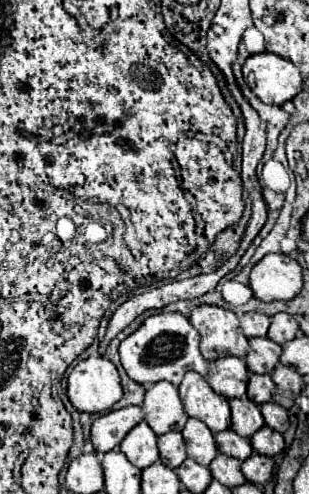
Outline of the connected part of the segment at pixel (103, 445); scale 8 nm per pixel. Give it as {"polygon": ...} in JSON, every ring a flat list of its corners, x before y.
{"polygon":[[124,407,118,411,110,411,102,417,98,417,92,423,90,441,98,453,106,453,116,449,126,433,136,427,144,419,144,413,140,407]]}

